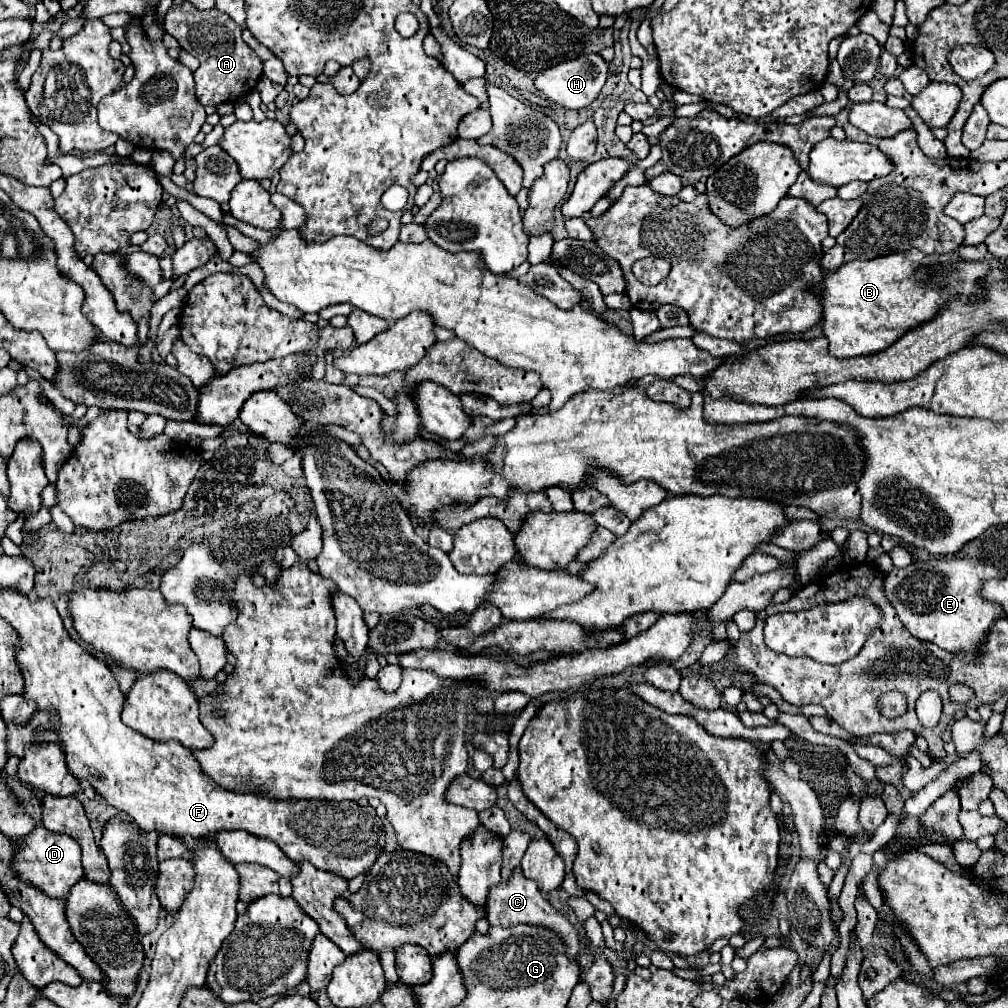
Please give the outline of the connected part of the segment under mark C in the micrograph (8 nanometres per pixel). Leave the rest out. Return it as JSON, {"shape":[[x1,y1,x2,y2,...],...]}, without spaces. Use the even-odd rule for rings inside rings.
{"shape":[[517,866,511,876,503,882,499,882,497,886,493,886,489,890,487,896,487,920,491,926,515,926,515,924,541,924,541,926,549,926,551,930,557,930,557,934,561,934,561,938,565,938,565,946,569,950,571,958,577,958,577,950,581,948,579,944,579,934,577,930,569,924,569,920,559,914,539,892,537,884,533,880,525,880,521,874,521,868]]}

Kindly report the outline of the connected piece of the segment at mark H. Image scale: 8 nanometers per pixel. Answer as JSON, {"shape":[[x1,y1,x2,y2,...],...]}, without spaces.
{"shape":[[593,54,593,60,587,58,587,56,581,56,581,58,575,58,575,60,565,60,561,64,555,64,547,70,543,70,537,78,535,78,535,88,551,102,563,106,563,108,571,108,571,110,579,110,579,108,585,108,589,106,601,92,601,88,605,86,605,80,607,80,607,72,609,72,609,66,607,62,599,56,599,54]]}

